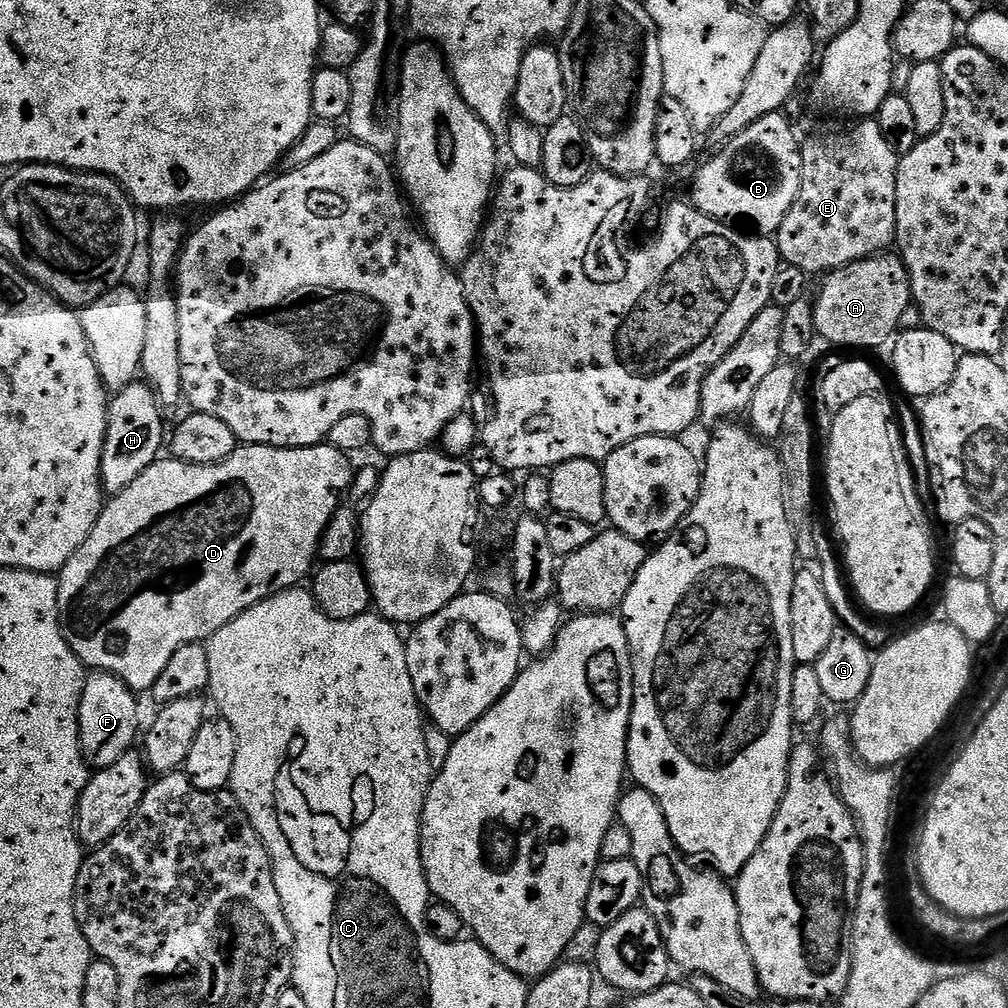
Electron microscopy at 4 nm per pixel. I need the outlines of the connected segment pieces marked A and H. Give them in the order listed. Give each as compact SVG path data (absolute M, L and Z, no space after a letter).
M899 255L869 256L866 260L847 264L844 268L837 268L827 273L823 280L824 285L821 286L820 293L814 296L814 322L821 341L829 340L830 343L841 344L844 348L880 348L897 335L902 314L906 306L912 303L912 287L908 281L908 271Z
M144 382L127 384L122 391L111 397L100 463L100 483L105 493L122 491L130 486L130 482L134 482L134 478L141 476L151 464L156 463L161 455L160 447L166 444L166 428L164 432L164 420L160 412L162 408L156 393Z

